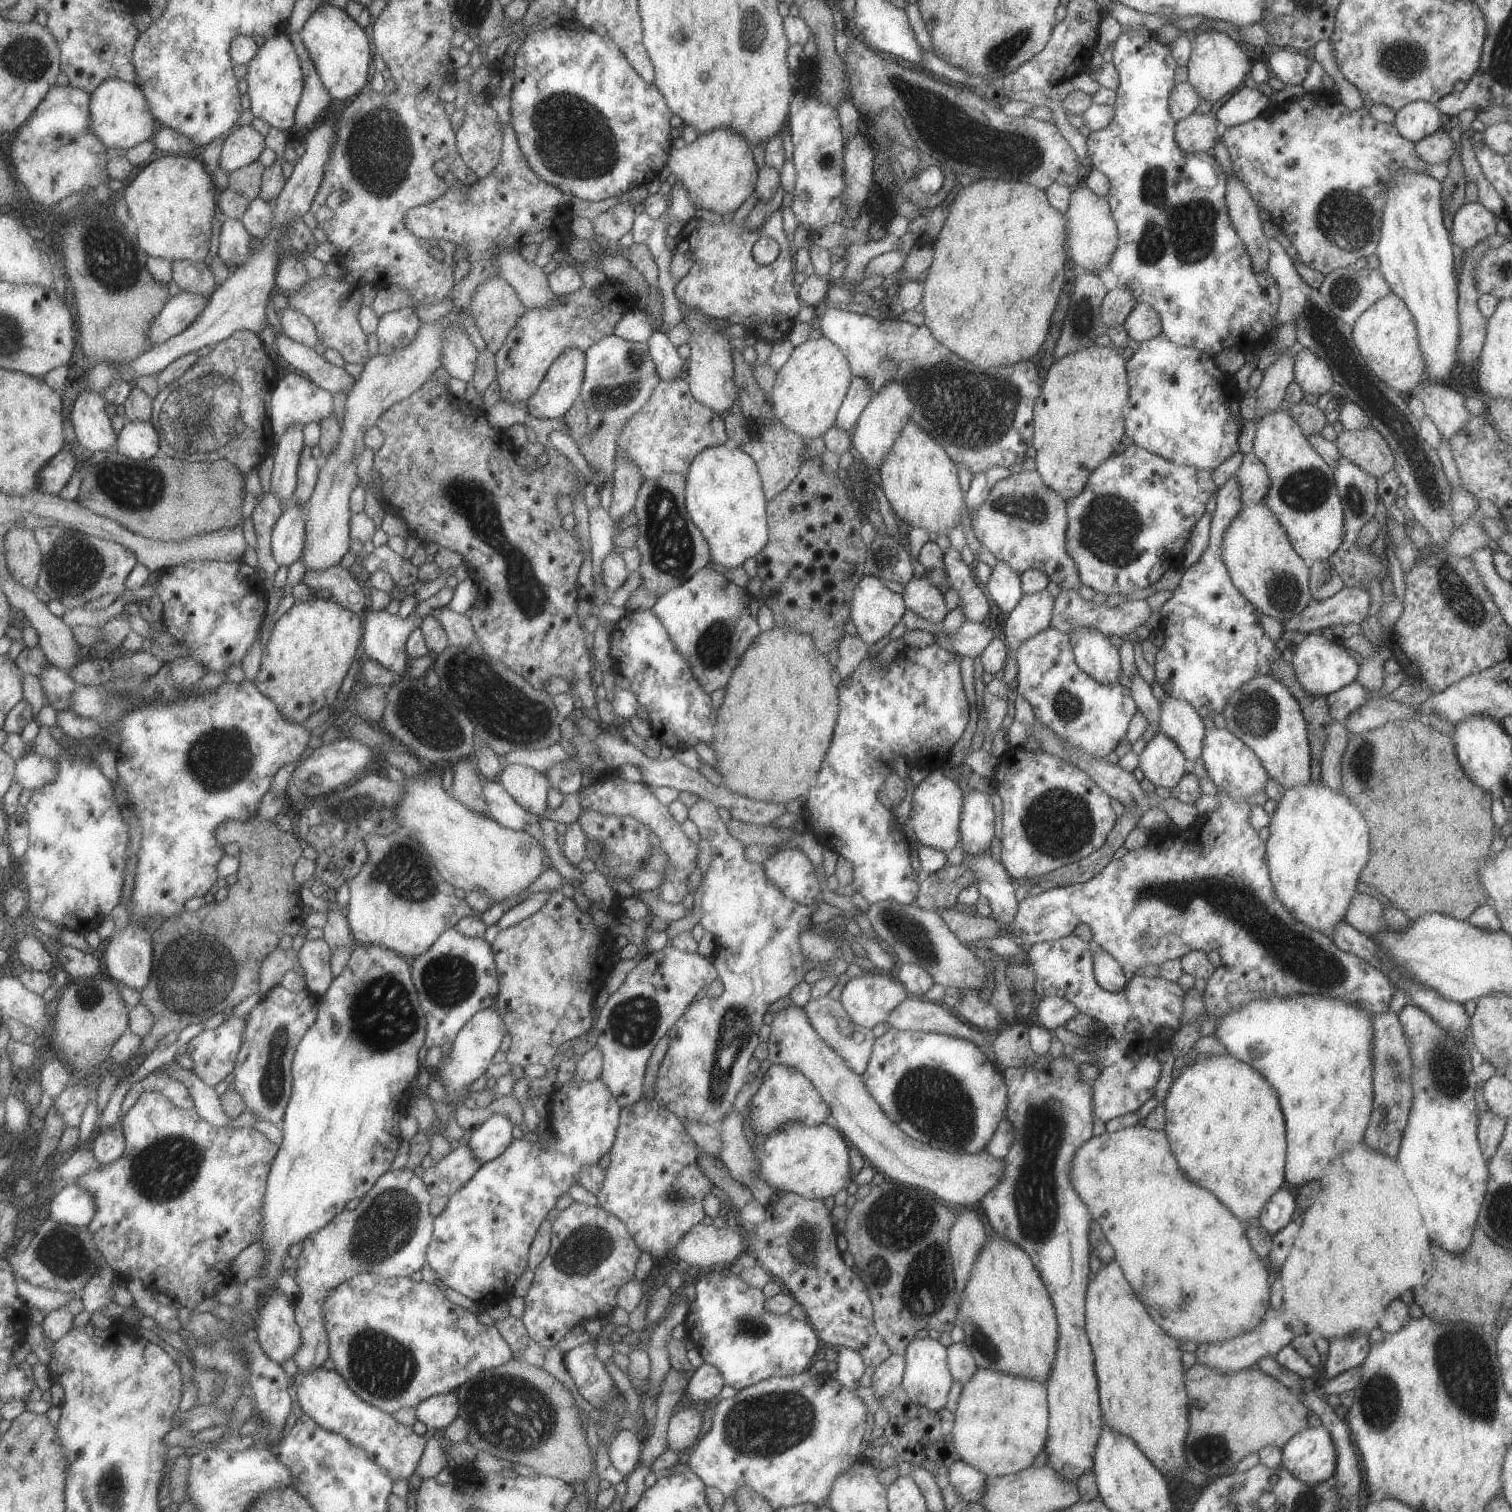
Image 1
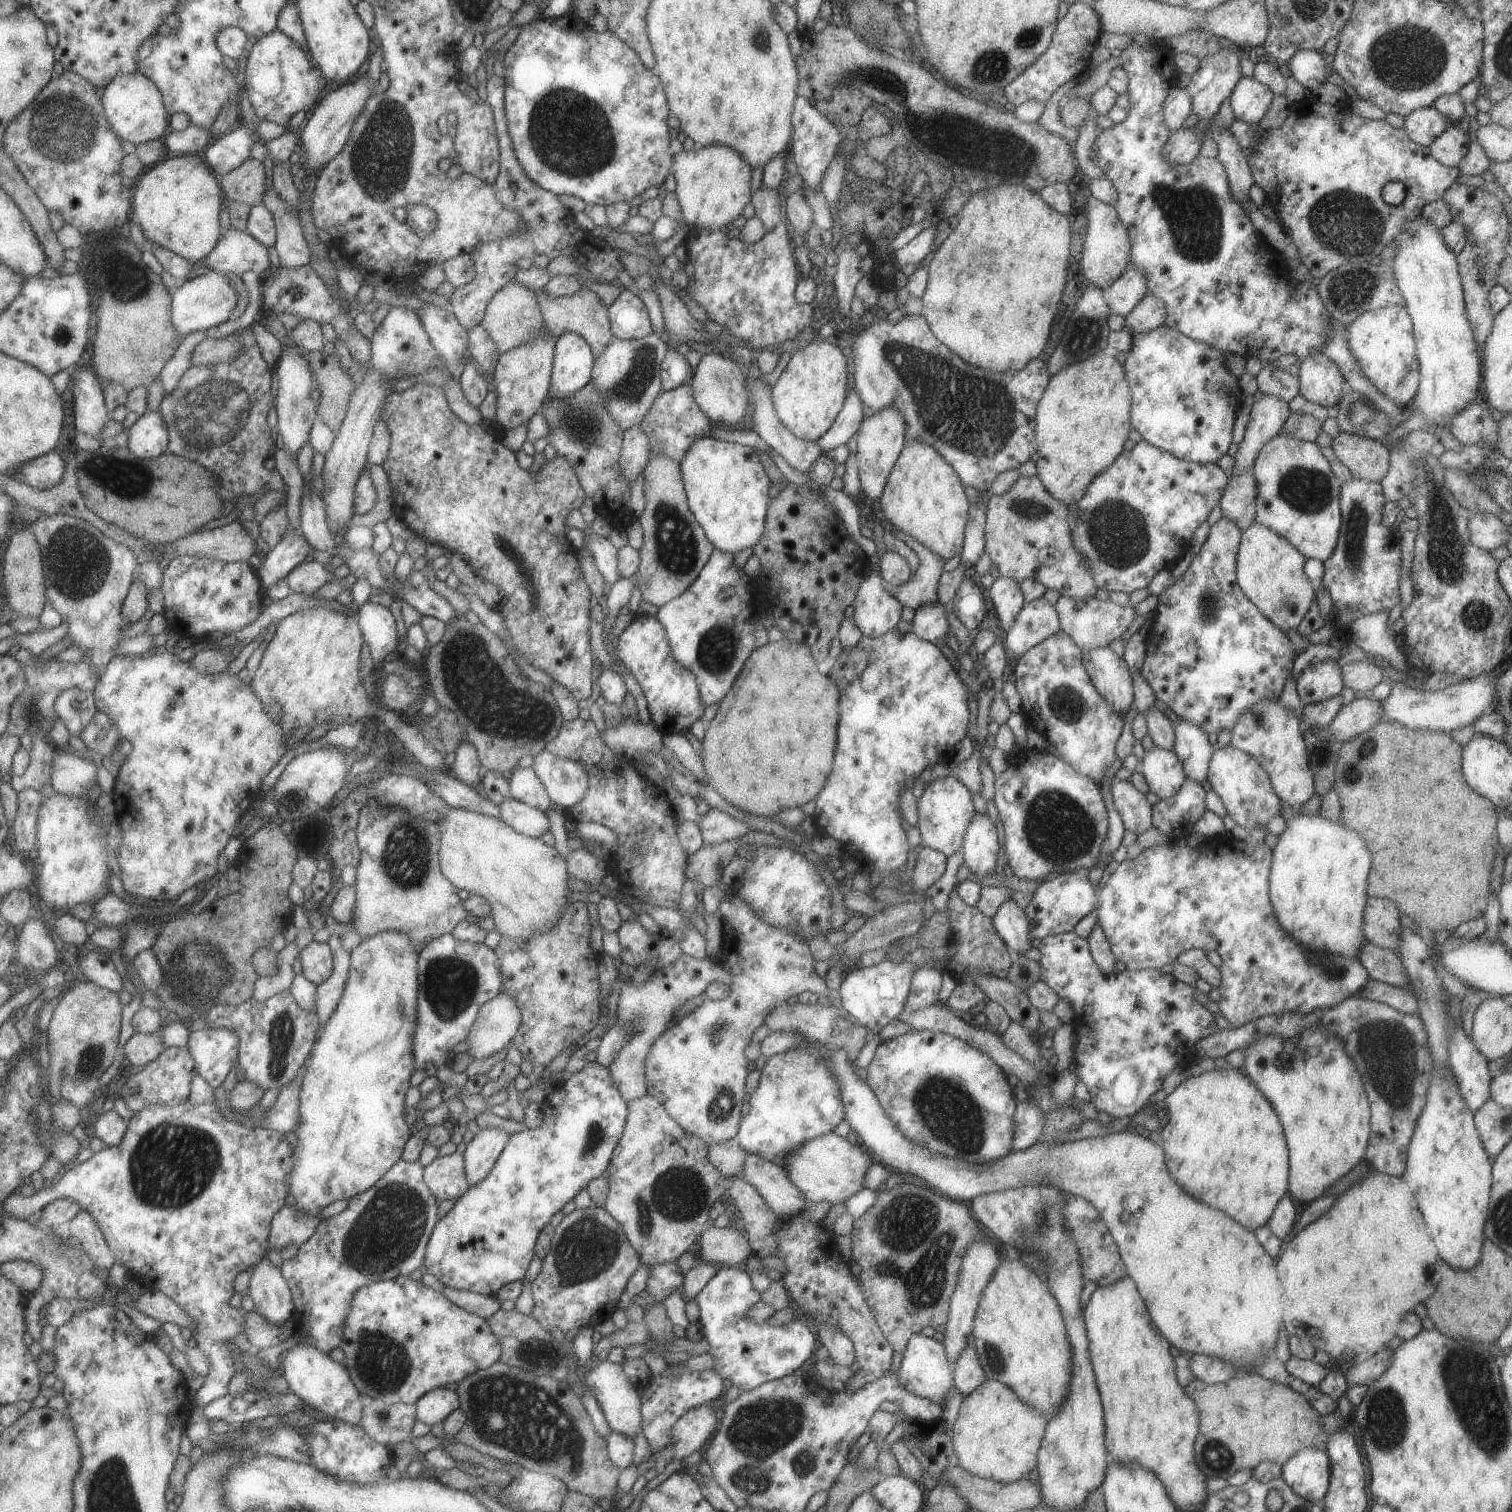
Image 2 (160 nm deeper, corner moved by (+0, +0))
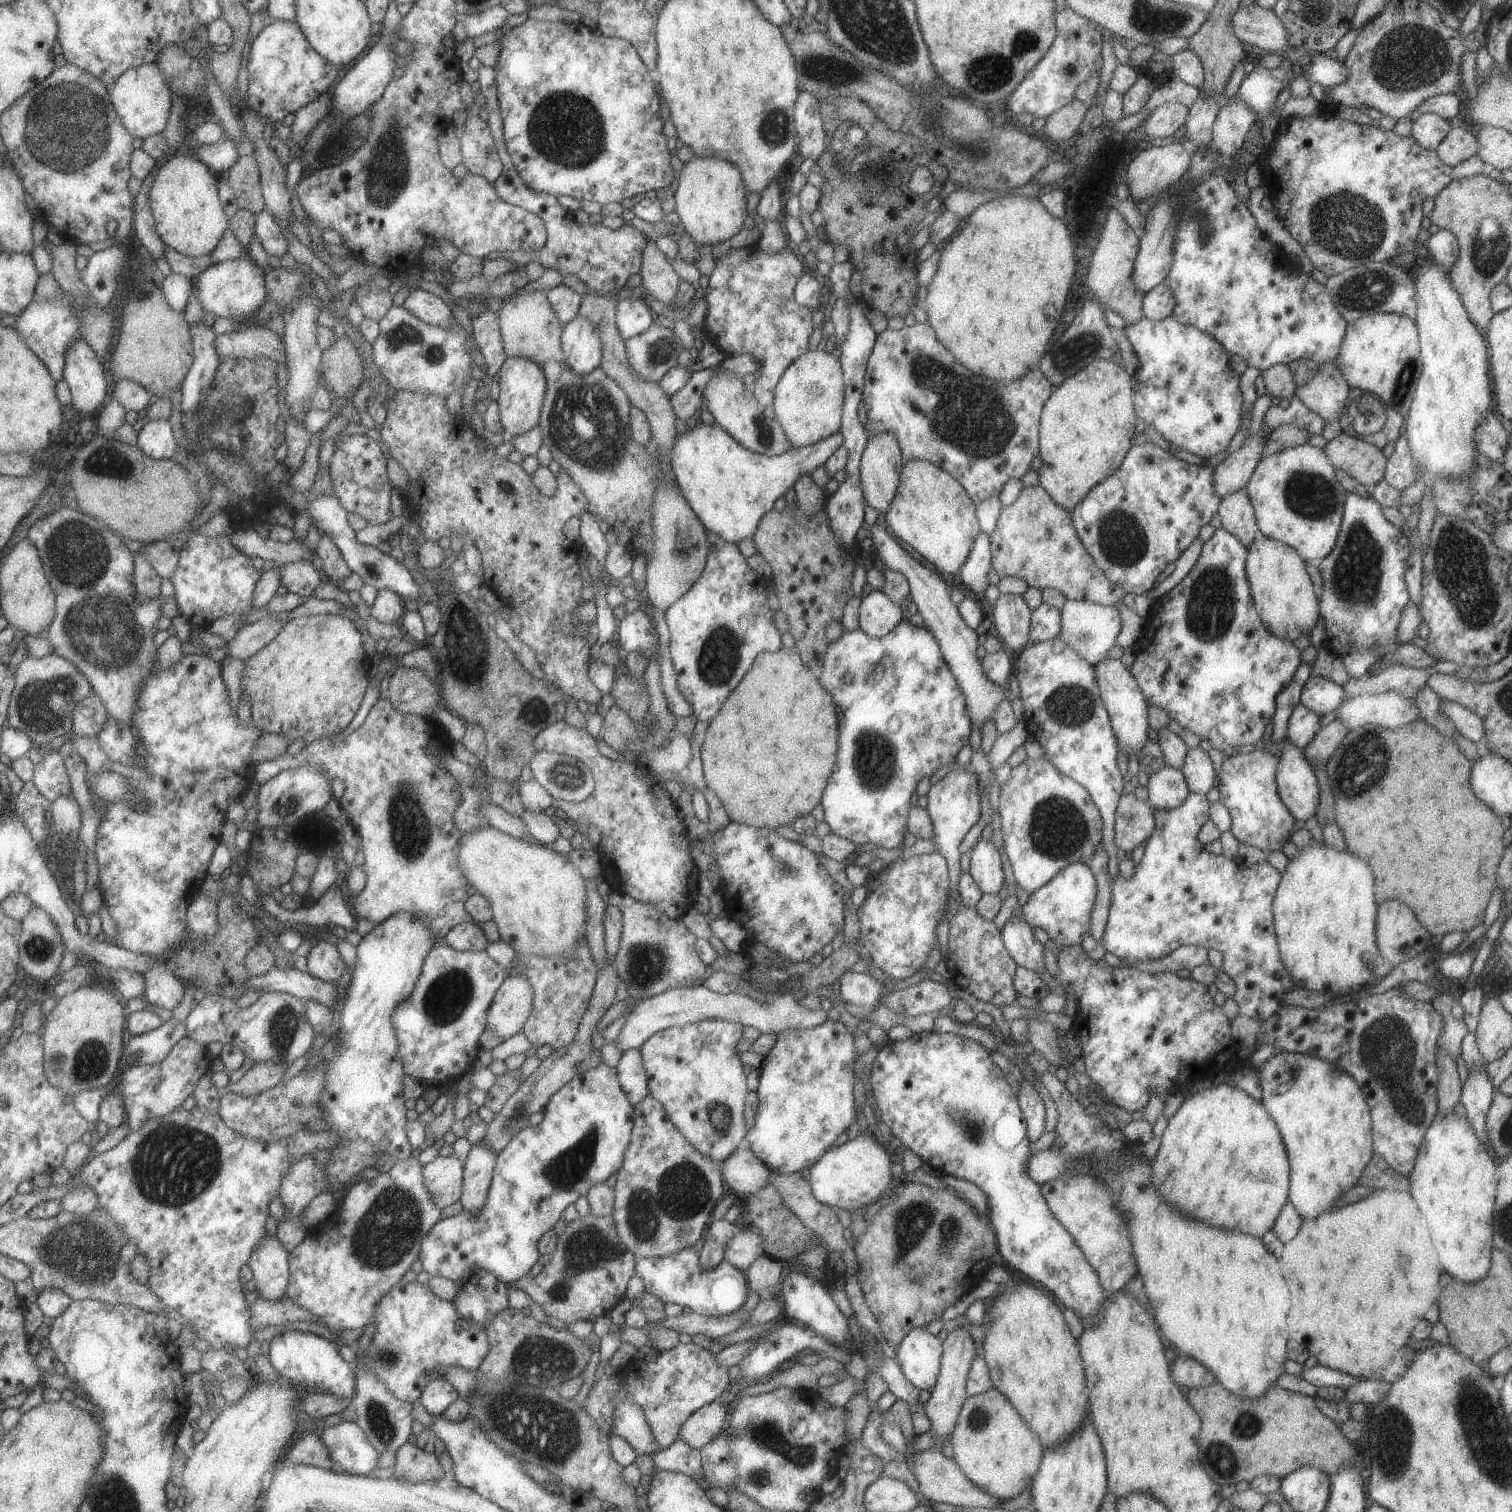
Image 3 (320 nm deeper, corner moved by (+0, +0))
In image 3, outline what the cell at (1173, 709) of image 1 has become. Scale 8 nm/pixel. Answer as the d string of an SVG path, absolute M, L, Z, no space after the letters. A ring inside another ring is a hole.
M1199 747L1187 748L1180 772L1190 792L1206 795L1214 787L1216 772L1207 752Z

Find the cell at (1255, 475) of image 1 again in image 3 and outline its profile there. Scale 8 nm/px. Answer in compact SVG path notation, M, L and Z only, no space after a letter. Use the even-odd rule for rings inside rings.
M1245 488L1225 496L1219 502L1218 514L1221 517L1221 528L1229 532L1231 536L1235 536L1243 547L1247 548L1258 529L1255 524L1253 506Z

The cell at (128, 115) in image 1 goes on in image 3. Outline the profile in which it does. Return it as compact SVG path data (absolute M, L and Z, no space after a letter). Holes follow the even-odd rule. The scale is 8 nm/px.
M153 63L127 70L110 94L121 122L133 138L145 140L155 134L164 133L173 110L173 94L159 64Z

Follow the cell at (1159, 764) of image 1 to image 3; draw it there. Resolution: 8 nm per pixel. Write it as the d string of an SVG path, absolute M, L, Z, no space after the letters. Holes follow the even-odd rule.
M1166 764L1149 776L1146 788L1147 804L1152 809L1177 808L1190 792L1183 774Z

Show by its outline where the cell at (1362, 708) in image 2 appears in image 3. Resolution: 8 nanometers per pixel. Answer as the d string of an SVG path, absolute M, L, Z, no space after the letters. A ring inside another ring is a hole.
M1334 719L1320 728L1313 740L1302 749L1303 758L1313 766L1323 766L1337 749L1339 742L1349 730Z

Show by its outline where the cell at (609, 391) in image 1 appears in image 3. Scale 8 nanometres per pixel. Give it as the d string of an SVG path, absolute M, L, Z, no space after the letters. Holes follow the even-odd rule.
M662 320L652 323L642 334L625 339L624 346L625 358L627 358L627 364L631 366L631 372L637 374L641 380L655 382L655 384L671 366L677 365L677 357L683 350L681 342L673 335L670 325Z

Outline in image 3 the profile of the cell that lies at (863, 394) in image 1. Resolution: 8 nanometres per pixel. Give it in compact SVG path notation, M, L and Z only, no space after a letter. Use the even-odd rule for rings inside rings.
M702 421L690 423L690 429L677 434L671 448L671 464L675 482L701 522L704 530L719 534L723 541L737 544L743 538L752 538L759 520L777 498L793 487L801 474L809 474L827 461L842 446L841 432L833 432L824 440L802 448L792 447L782 454L767 457L746 450L717 424Z

